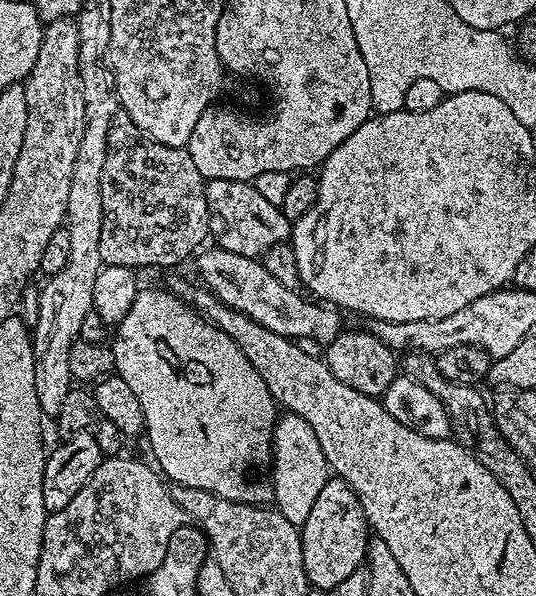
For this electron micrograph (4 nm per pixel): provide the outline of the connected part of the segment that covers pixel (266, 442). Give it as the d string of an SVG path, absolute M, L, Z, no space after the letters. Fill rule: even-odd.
M142 288L136 300L132 300L128 316L113 331L112 345L115 371L132 388L136 400L140 400L140 408L144 408L144 438L150 441L153 461L174 486L203 489L240 503L271 501L270 460L274 452L274 424L280 410L272 392L268 392L268 384L264 384L260 372L252 368L248 356L244 356L232 336L206 321L169 289Z

